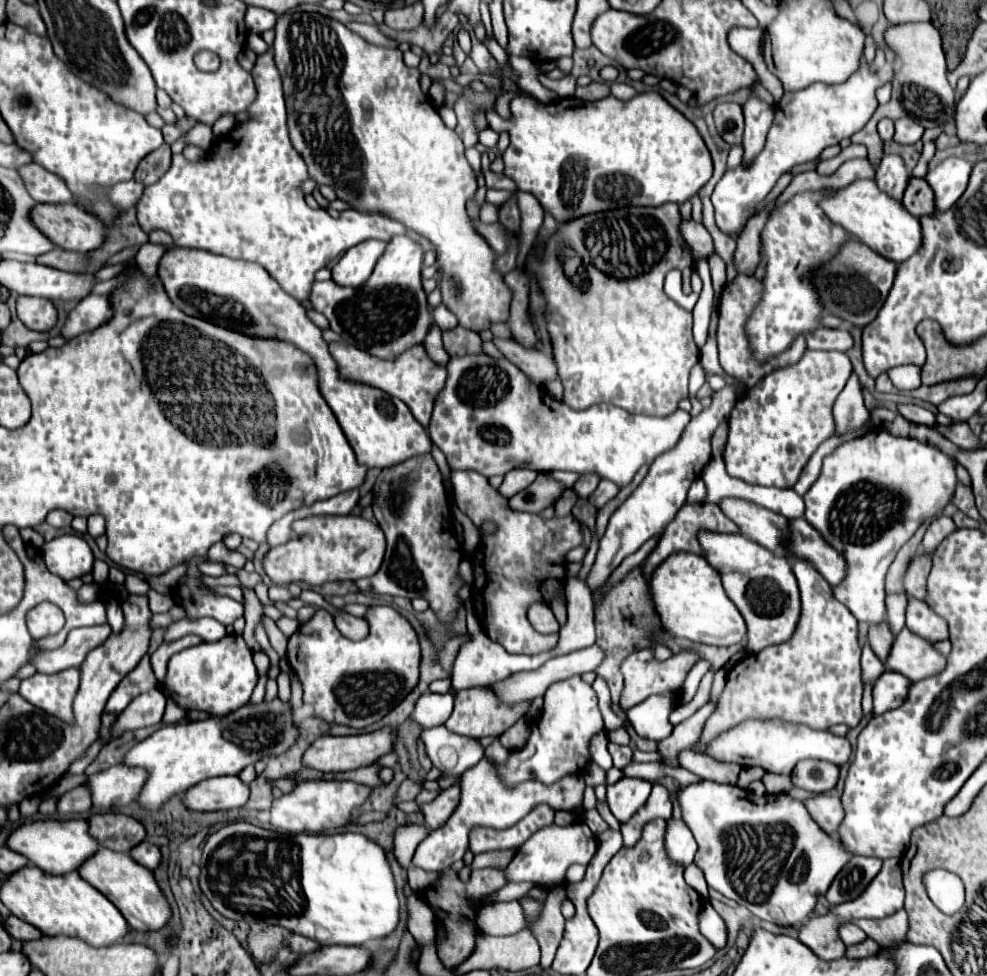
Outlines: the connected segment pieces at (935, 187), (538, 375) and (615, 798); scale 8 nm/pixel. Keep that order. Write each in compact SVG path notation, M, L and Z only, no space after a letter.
M947 158L935 170L929 170L925 180L935 194L935 212L945 212L959 200L967 188L969 172L971 162L965 158Z
M495 338L493 340L495 346L505 354L507 360L511 360L525 376L529 376L531 380L535 380L537 384L545 386L547 382L557 378L557 368L551 356L547 356L541 350L529 350L523 348L521 344L517 344L515 340L501 340Z
M621 778L617 784L607 786L607 804L619 822L627 822L645 804L645 800L649 798L649 792L651 792L651 782L641 778Z

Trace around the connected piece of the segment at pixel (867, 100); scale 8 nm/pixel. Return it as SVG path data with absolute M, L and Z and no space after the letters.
M861 62L861 68L843 84L819 86L817 82L797 92L785 92L781 102L775 106L775 120L769 130L767 144L753 160L753 164L749 168L737 166L735 170L729 170L717 182L711 194L717 228L725 234L739 234L747 218L753 216L755 206L771 192L781 174L785 174L789 168L797 164L815 160L823 148L839 144L843 138L851 138L855 132L859 132L877 108L875 90L881 84L883 82L877 78L877 74L869 70L867 62Z

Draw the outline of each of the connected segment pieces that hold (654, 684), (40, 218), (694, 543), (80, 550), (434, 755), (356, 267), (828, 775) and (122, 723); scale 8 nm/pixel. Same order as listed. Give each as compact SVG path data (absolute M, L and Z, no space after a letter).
M639 650L639 652L633 652L631 656L625 658L625 662L621 664L621 672L623 672L624 688L620 698L620 706L622 709L627 710L639 702L643 702L645 698L649 698L651 694L665 694L665 692L671 692L671 694L679 694L681 688L683 688L683 682L685 682L685 676L689 674L689 670L697 664L699 660L699 654L693 652L693 650L681 650L679 654L659 662L655 660L655 654L653 650Z
M35 204L29 212L31 222L39 232L43 232L57 248L71 250L71 252L89 252L103 244L105 226L87 210L77 204Z
M685 504L679 514L667 524L667 530L663 532L657 548L649 554L647 564L643 568L645 578L655 570L659 562L663 562L669 554L685 550L701 554L697 532L699 530L711 530L711 532L737 532L737 528L723 516L721 508L717 504Z
M63 534L45 542L43 558L47 568L63 580L81 578L93 570L93 552L77 534Z
M445 726L423 730L421 740L425 742L433 766L437 766L443 774L461 776L485 756L485 748L479 740L453 734Z
M365 240L361 244L357 244L355 248L349 248L341 260L333 266L331 274L333 274L333 282L339 286L361 286L367 282L367 278L371 276L379 256L385 250L385 242L381 240Z
M799 760L791 772L791 782L797 788L809 790L813 794L829 792L839 780L839 766L827 760Z
M159 690L145 692L137 696L117 718L113 726L113 738L121 736L127 730L159 724L165 712L165 696Z

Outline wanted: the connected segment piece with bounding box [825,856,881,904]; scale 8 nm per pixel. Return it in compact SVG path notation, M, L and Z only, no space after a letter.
M853 856L841 872L835 876L833 884L827 890L827 900L831 904L841 904L855 900L867 886L869 882L877 876L881 870L881 860L879 858L867 858L867 856Z

